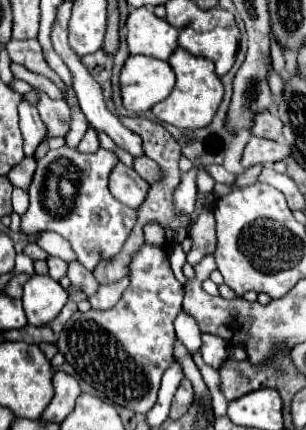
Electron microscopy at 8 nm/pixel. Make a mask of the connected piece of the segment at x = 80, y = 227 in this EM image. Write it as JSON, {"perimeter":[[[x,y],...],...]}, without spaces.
{"perimeter":[[[67,144],[37,160],[37,170],[27,190],[29,208],[21,216],[21,232],[27,236],[43,230],[61,234],[87,270],[93,270],[101,260],[117,256],[137,224],[137,212],[119,204],[107,188],[109,174],[117,162],[119,158],[111,150],[99,148],[95,154],[83,154]]]}

